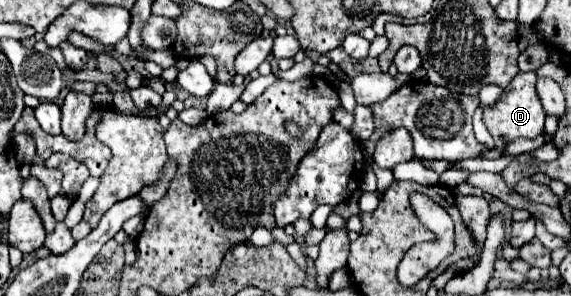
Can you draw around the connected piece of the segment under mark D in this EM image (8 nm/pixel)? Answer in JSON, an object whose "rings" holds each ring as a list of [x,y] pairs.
{"rings":[[[518,73],[512,83],[504,89],[500,99],[494,105],[484,107],[482,121],[486,123],[488,131],[494,137],[496,149],[504,149],[504,145],[516,137],[528,137],[534,139],[540,133],[544,133],[544,111],[540,105],[540,97],[536,93],[536,73]]]}

